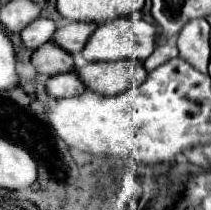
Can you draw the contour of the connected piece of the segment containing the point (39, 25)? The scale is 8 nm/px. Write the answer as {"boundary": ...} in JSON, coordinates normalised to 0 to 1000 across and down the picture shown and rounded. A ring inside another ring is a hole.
{"boundary":[[[185,81],[166,90],[156,110],[137,110],[109,148],[100,148],[100,195],[118,224],[137,233],[185,233],[194,214],[213,214],[223,195],[251,186],[251,157],[261,157],[261,110],[242,90],[213,90],[213,81]]]}

